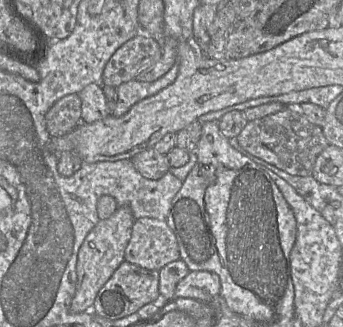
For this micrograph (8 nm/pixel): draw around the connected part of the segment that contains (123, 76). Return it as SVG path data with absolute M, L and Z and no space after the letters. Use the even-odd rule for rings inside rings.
M138 35L120 46L107 62L102 84L117 88L135 79L140 71L159 60L162 47L151 36Z

